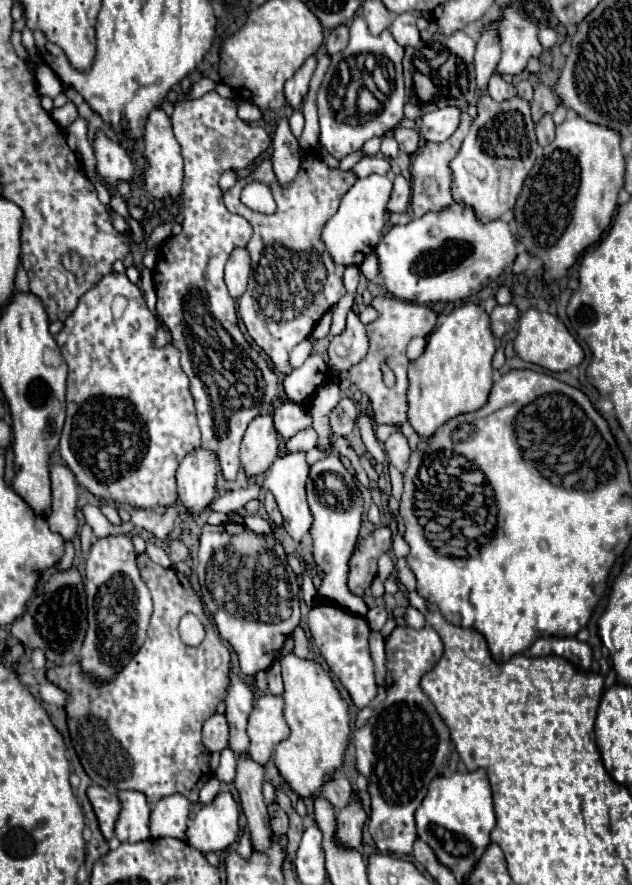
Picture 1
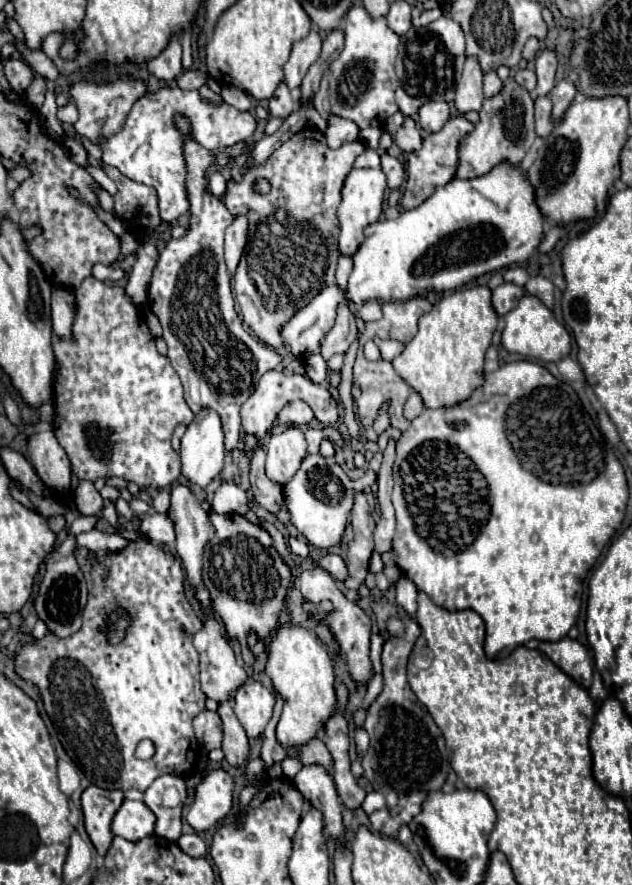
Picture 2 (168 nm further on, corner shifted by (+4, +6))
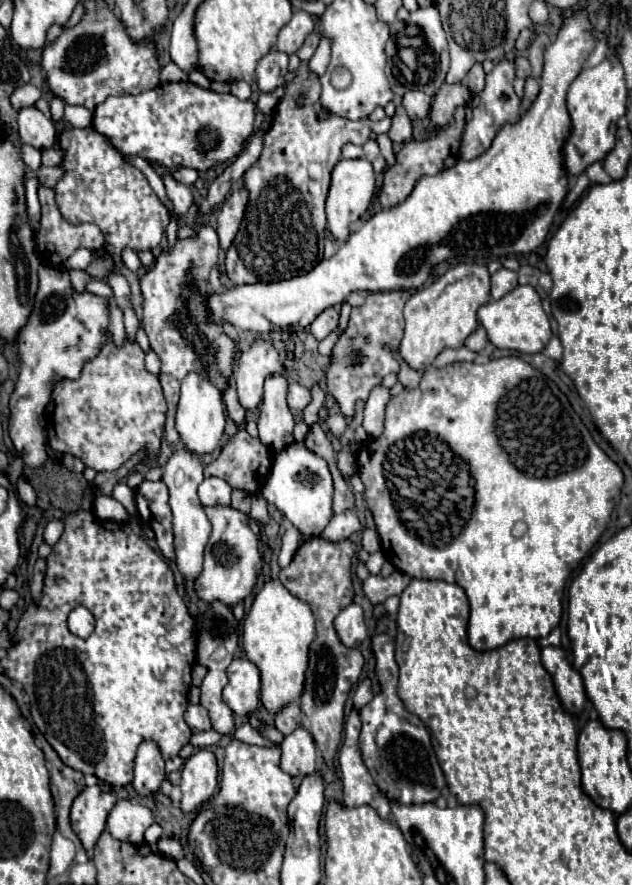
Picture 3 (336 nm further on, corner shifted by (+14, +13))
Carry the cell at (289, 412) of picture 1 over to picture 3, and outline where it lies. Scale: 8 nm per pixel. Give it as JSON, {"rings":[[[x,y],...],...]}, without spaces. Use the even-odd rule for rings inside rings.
{"rings":[[[289,383],[289,391],[287,391],[287,403],[291,409],[305,409],[311,401],[311,391],[299,383]]]}

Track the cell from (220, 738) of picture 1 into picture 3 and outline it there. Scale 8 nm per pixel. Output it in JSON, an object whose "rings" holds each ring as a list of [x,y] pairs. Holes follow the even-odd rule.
{"rings":[[[189,705],[189,707],[187,707],[187,711],[185,711],[185,723],[189,725],[189,729],[191,729],[193,733],[211,729],[209,713],[207,713],[207,709],[201,707],[201,705]]]}

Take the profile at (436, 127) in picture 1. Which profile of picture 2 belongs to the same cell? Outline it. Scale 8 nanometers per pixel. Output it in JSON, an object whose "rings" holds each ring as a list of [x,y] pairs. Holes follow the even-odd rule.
{"rings":[[[431,99],[419,108],[419,124],[425,132],[439,132],[451,118],[449,104],[443,100]]]}

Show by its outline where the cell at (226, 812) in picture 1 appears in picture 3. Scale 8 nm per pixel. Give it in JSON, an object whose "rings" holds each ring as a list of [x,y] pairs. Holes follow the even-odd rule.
{"rings":[[[197,749],[185,763],[183,763],[183,779],[181,779],[181,809],[185,813],[195,811],[201,807],[217,789],[217,759],[209,749]]]}

